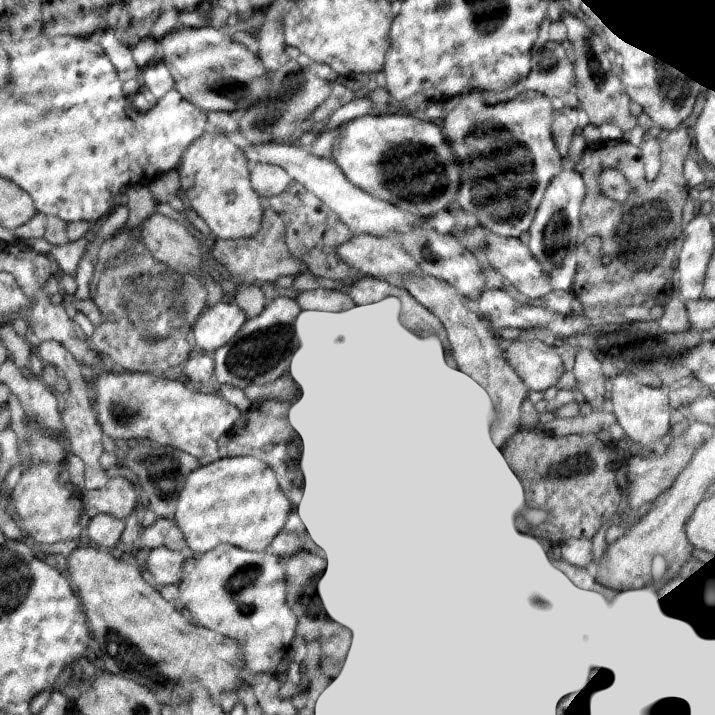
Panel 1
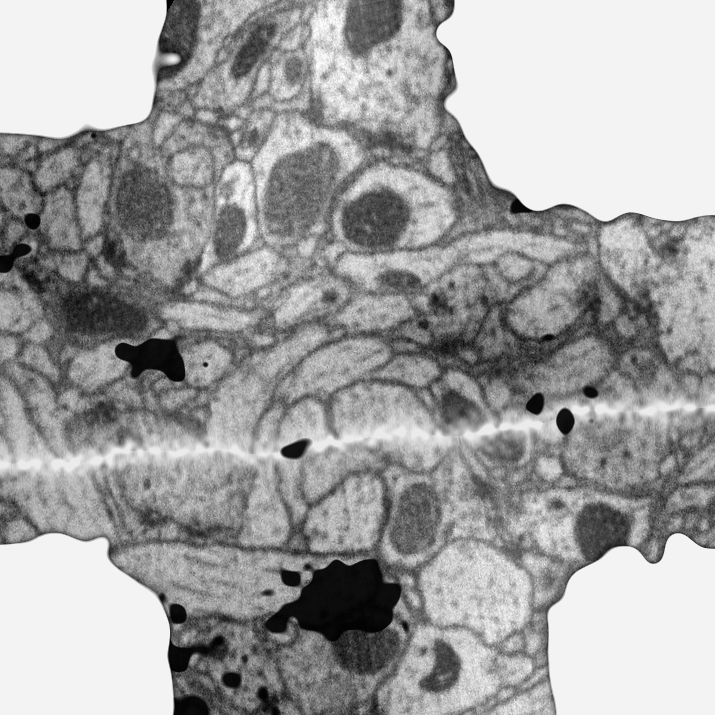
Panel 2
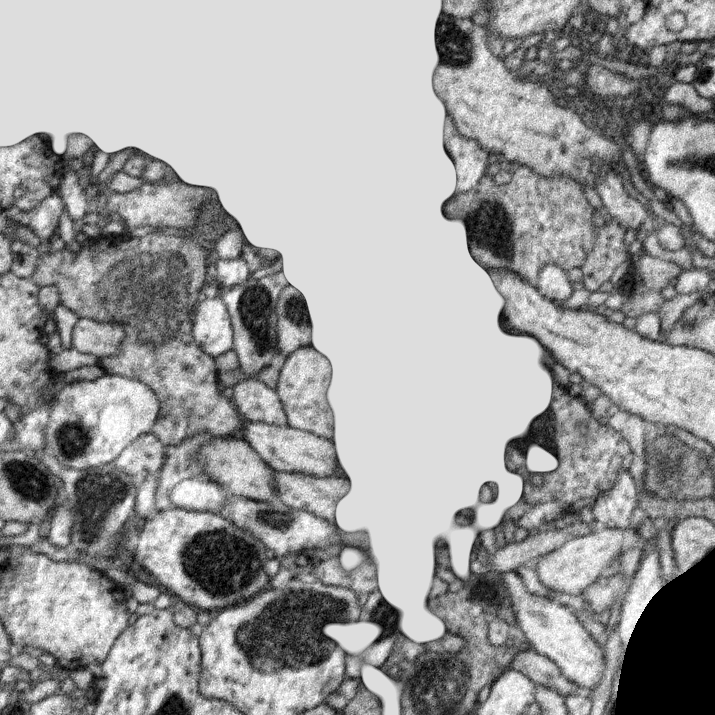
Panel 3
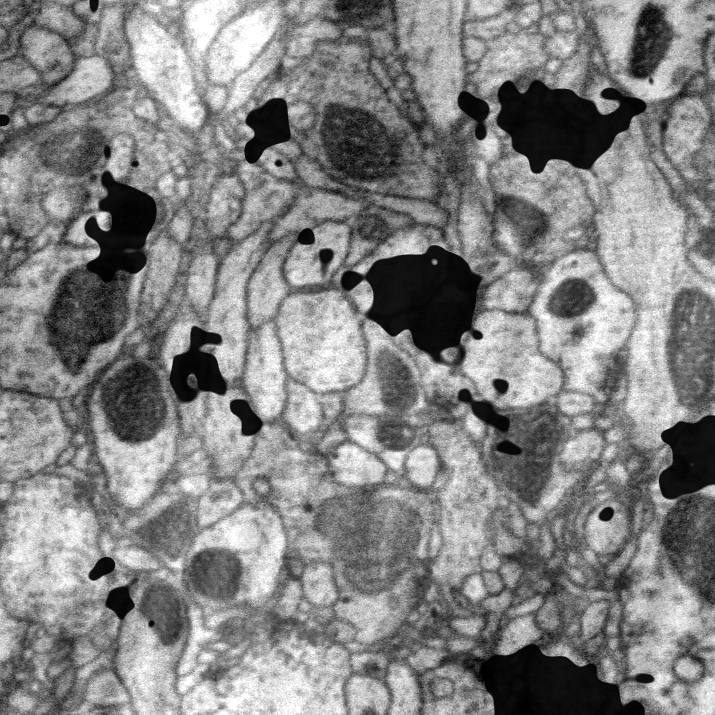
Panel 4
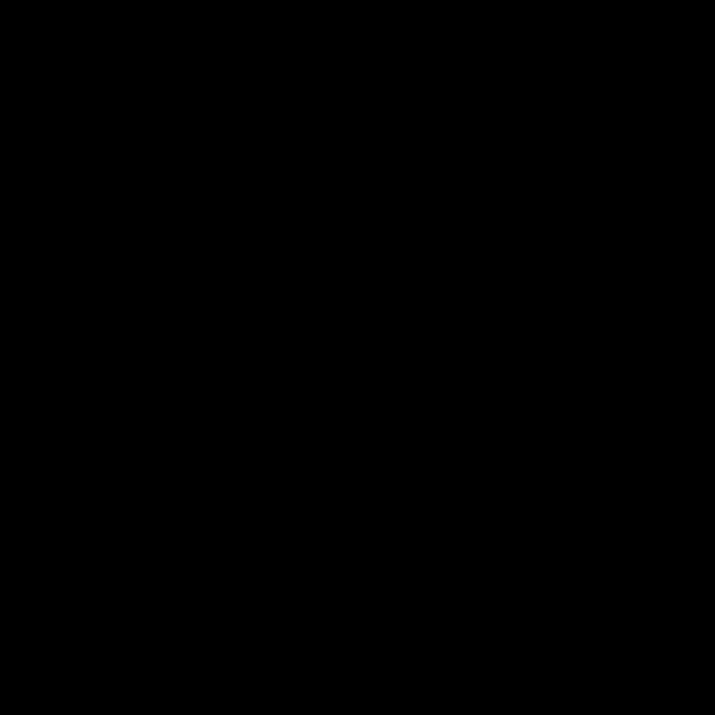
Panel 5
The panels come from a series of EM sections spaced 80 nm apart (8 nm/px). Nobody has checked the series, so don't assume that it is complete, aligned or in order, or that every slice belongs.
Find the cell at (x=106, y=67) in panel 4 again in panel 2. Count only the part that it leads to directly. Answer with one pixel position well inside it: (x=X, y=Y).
(x=91, y=193)

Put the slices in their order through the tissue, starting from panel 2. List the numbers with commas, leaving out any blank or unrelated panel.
2, 1, 3, 4

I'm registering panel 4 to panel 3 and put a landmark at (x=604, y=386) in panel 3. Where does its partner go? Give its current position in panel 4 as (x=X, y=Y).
(x=407, y=75)

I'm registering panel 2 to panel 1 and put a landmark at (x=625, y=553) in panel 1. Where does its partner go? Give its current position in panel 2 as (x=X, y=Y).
(x=85, y=511)

